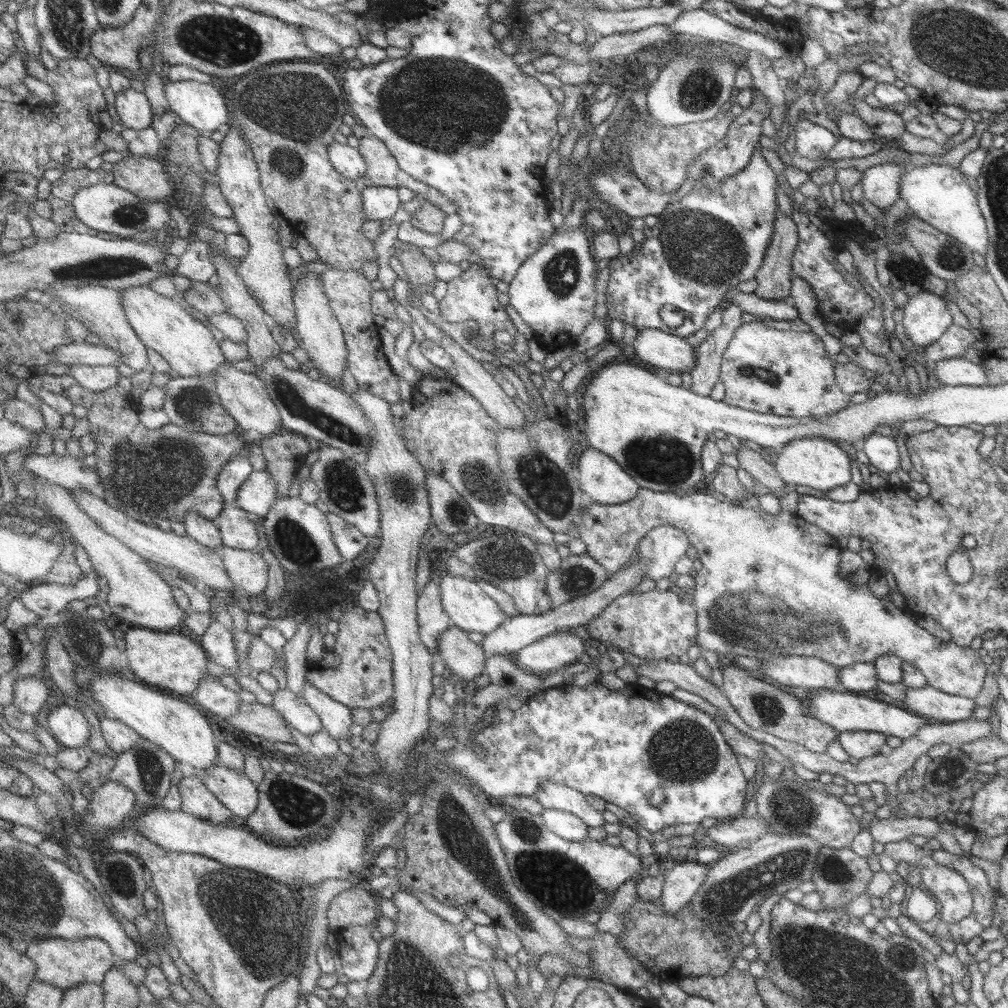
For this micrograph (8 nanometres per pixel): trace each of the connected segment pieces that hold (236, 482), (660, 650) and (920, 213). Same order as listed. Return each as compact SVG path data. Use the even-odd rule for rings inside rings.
M238 454L221 469L220 477L217 478L217 487L224 496L227 506L237 504L237 494L252 472L251 460L247 456Z
M639 488L636 496L631 501L625 502L625 504L607 506L590 503L584 508L577 522L577 537L586 546L585 555L590 556L597 564L600 564L607 571L608 576L632 560L637 541L647 531L657 526L667 525L680 530L688 538L690 546L695 548L701 562L701 568L696 570L696 577L694 578L694 589L691 594L692 602L687 603L681 601L679 596L673 593L673 591L670 591L665 585L659 585L650 591L641 591L639 589L629 591L629 593L614 598L595 618L592 618L588 624L585 624L589 632L588 642L590 644L593 641L597 644L615 648L620 652L629 652L629 654L633 654L637 658L643 658L643 660L660 661L661 659L669 658L669 656L678 657L680 654L685 653L689 646L695 644L699 649L711 650L711 652L715 652L718 656L729 654L731 656L748 656L749 658L760 660L775 658L776 656L815 657L839 669L842 669L844 666L849 666L853 662L872 663L882 654L894 654L902 662L912 664L925 677L926 684L931 686L931 688L943 694L960 696L966 699L972 699L977 696L987 675L983 657L977 653L977 650L970 649L969 647L960 647L951 641L935 638L927 630L919 628L916 622L909 619L904 609L894 607L891 601L885 597L879 599L873 596L868 584L855 586L847 579L843 579L838 571L840 567L839 553L841 548L838 547L837 541L825 531L818 529L817 526L810 522L805 522L802 518L797 517L795 513L789 513L781 509L776 514L771 515L770 513L765 513L761 508L753 509L744 507L742 504L731 504L727 501L718 502L713 496L701 494L701 492L697 492L697 494L688 493L687 495L689 496L676 496L672 493L652 492Z
M934 163L907 167L901 175L898 195L907 203L909 214L950 236L970 253L986 255L988 238L983 215L977 206L976 194L957 169Z

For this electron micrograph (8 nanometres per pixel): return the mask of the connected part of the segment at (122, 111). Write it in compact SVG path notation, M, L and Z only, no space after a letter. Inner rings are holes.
M130 88L116 95L116 112L120 122L131 130L151 128L154 121L154 110L148 95Z

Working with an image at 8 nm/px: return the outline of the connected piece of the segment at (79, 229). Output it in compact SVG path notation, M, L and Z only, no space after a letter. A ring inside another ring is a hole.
M85 168L77 170L68 170L51 184L52 189L47 201L52 207L51 220L57 223L57 226L64 233L73 231L79 234L97 234L90 226L87 226L77 215L74 209L74 196L76 192L90 186L114 182L114 174L106 172L103 169L90 170Z

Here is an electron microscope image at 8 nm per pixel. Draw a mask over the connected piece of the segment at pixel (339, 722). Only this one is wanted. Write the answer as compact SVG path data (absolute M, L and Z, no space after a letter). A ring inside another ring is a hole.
M307 681L302 697L305 702L320 716L323 731L334 736L337 740L350 739L349 730L355 723L352 708L345 706L337 699L321 692L311 681Z

